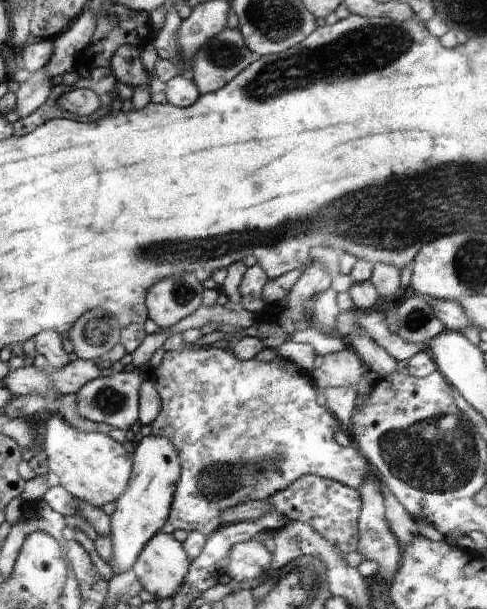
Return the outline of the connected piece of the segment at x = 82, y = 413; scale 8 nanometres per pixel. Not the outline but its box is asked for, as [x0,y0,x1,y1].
[75,367,148,431]

